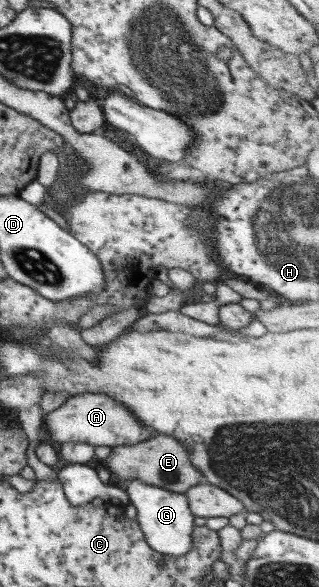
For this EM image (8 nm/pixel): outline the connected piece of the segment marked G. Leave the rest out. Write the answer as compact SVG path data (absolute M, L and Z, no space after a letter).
M127 479L124 491L128 494L130 504L137 510L136 521L140 524L144 537L150 548L168 557L180 557L191 548L193 519L196 517L189 506L189 499L185 493L179 494L150 485L139 479Z

